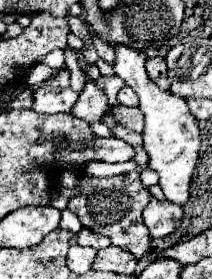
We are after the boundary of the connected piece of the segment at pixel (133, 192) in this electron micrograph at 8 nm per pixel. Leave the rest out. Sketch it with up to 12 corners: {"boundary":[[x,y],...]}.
{"boundary":[[102,122],[136,148],[124,176],[79,174],[68,210],[84,228],[140,260],[150,250],[142,210],[152,198],[142,134]]}

